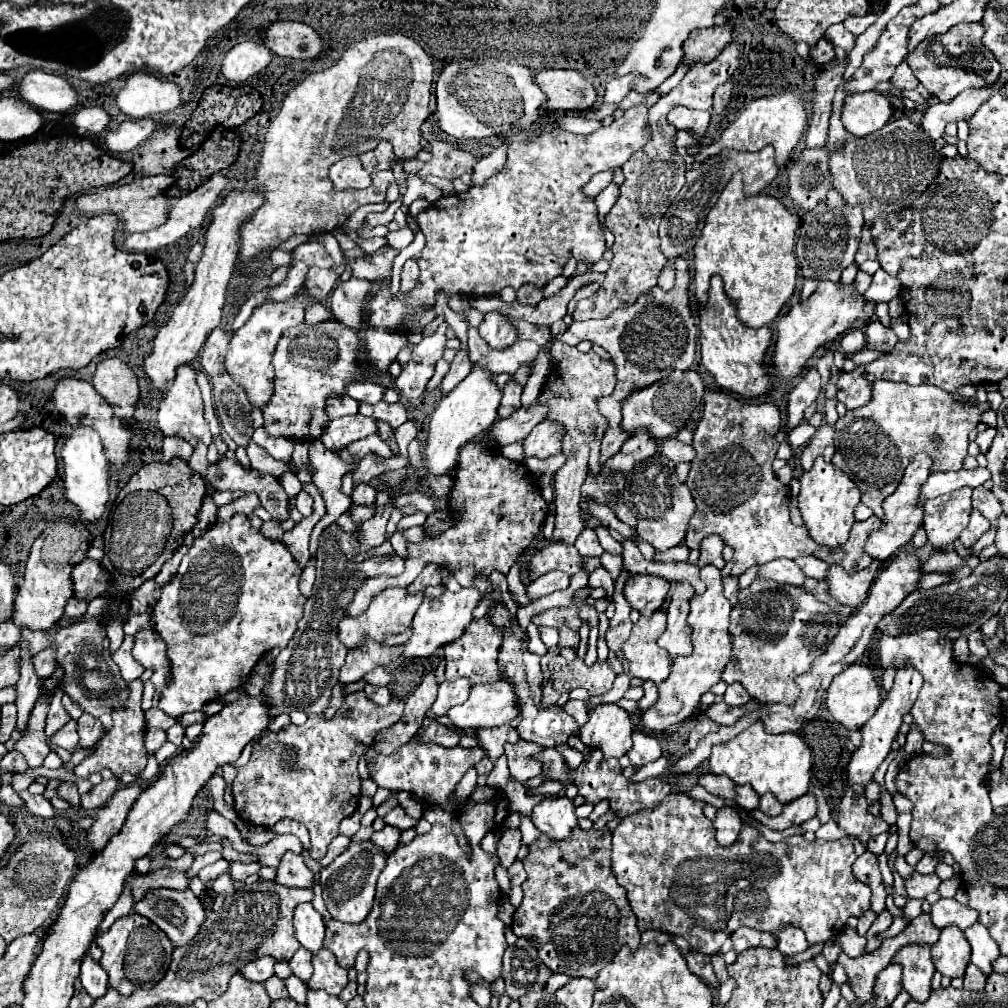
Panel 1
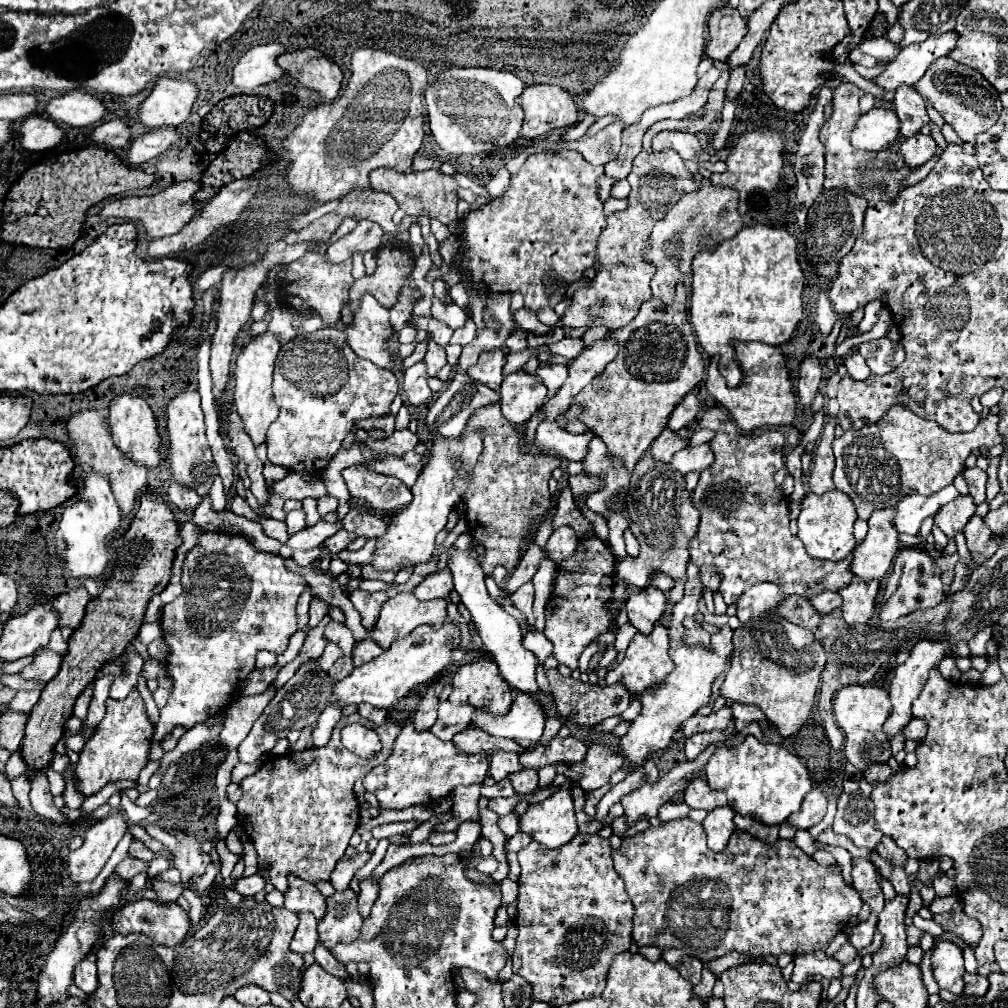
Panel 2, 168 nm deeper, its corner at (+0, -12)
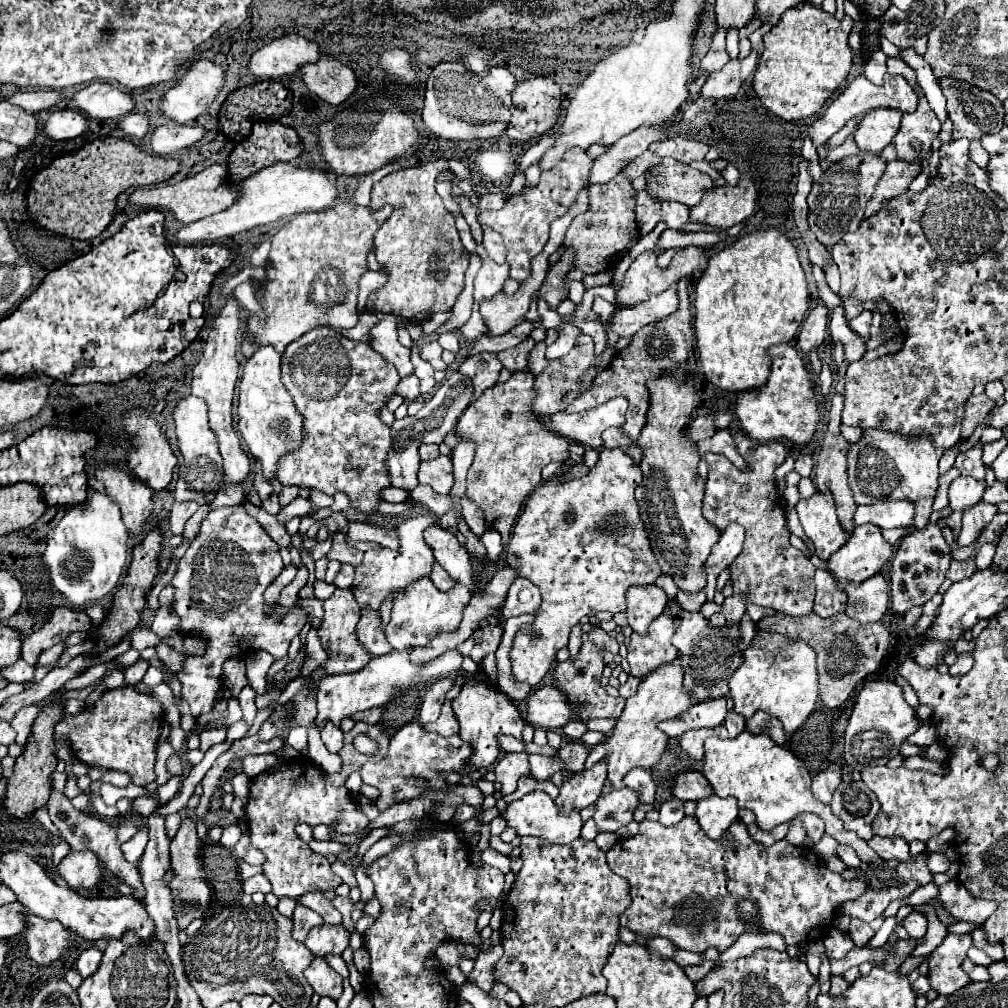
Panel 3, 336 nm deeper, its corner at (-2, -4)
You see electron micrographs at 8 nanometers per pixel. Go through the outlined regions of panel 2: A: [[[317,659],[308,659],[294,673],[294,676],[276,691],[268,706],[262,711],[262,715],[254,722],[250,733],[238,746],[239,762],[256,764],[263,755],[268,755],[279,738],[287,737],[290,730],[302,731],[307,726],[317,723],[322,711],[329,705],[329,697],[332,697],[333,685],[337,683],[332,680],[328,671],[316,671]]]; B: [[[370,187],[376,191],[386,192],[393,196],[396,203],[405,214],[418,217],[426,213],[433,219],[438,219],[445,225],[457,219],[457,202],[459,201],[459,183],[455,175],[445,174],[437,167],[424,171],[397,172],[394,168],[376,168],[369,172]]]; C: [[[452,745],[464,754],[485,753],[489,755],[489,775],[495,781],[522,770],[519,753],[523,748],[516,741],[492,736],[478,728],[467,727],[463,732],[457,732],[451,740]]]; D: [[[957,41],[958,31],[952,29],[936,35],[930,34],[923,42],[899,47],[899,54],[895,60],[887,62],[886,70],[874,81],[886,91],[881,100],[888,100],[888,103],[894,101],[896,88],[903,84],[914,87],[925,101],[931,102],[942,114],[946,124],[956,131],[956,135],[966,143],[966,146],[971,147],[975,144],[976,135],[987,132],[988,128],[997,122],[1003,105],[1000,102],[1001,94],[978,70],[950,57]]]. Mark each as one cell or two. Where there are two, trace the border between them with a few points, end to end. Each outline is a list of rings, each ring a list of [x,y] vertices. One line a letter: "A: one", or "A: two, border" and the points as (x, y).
A: one
B: one
C: two, border (518, 753), (513, 750), (496, 749), (489, 755)
D: two, border (949, 55), (941, 55), (937, 58), (913, 86)

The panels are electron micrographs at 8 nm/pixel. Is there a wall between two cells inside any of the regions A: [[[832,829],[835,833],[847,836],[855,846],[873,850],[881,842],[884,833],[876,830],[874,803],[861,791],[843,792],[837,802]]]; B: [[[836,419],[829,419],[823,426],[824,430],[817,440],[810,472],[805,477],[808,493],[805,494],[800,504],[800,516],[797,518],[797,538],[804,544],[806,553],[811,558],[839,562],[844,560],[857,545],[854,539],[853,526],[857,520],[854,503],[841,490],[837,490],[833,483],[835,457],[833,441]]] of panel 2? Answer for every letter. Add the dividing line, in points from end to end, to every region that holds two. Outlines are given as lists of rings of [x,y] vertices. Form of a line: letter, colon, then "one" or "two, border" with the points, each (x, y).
A: one
B: two, border (834, 489), (828, 489), (821, 494), (808, 491)

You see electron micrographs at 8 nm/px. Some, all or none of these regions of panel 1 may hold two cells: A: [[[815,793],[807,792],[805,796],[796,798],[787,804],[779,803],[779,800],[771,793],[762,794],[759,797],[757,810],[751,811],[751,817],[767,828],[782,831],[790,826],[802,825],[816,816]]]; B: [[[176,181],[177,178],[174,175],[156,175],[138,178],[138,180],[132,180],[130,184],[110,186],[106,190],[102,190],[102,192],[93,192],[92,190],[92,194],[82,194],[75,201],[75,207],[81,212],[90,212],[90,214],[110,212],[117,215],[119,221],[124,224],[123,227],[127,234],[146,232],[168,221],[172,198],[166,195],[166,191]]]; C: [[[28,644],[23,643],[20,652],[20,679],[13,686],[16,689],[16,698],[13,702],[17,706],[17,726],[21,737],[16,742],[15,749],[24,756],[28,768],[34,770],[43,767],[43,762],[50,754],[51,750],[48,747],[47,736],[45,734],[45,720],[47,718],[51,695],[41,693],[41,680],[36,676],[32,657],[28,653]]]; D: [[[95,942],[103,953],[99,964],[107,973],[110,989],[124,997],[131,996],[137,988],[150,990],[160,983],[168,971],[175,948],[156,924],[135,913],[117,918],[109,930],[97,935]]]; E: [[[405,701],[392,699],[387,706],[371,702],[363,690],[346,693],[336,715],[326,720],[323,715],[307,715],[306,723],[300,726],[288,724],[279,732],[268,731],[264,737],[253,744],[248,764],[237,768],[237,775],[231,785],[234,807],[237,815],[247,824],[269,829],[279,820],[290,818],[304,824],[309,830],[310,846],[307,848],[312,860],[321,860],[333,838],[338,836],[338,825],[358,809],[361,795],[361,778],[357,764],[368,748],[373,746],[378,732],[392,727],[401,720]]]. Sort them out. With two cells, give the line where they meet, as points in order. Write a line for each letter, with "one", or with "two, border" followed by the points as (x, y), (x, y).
A: two, border (785, 805), (780, 813), (775, 816), (766, 815), (757, 808)
B: one
C: two, border (41, 693), (33, 705), (22, 735)
D: one
E: one

